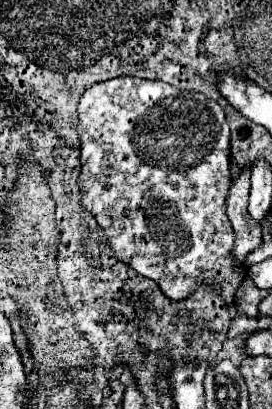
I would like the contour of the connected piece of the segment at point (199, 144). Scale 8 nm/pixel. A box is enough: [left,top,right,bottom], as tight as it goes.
[77,76,241,306]

